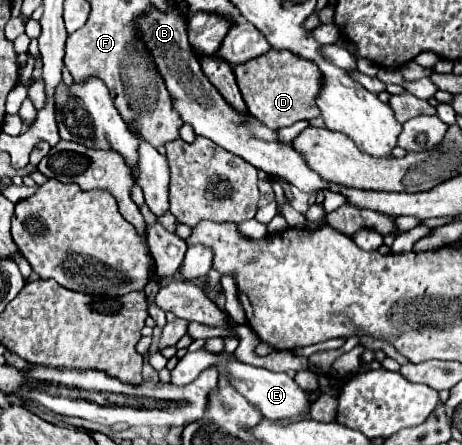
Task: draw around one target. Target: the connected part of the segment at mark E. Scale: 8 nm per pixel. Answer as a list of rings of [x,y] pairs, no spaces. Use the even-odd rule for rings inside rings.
[[[222,350],[218,356],[224,356],[222,364],[214,364],[214,368],[218,368],[218,376],[226,376],[228,382],[238,390],[238,394],[242,394],[250,404],[254,404],[266,418],[270,418],[270,420],[296,418],[298,414],[310,410],[308,394],[304,390],[300,390],[298,384],[288,374],[244,364],[234,354],[228,354],[226,350]]]

